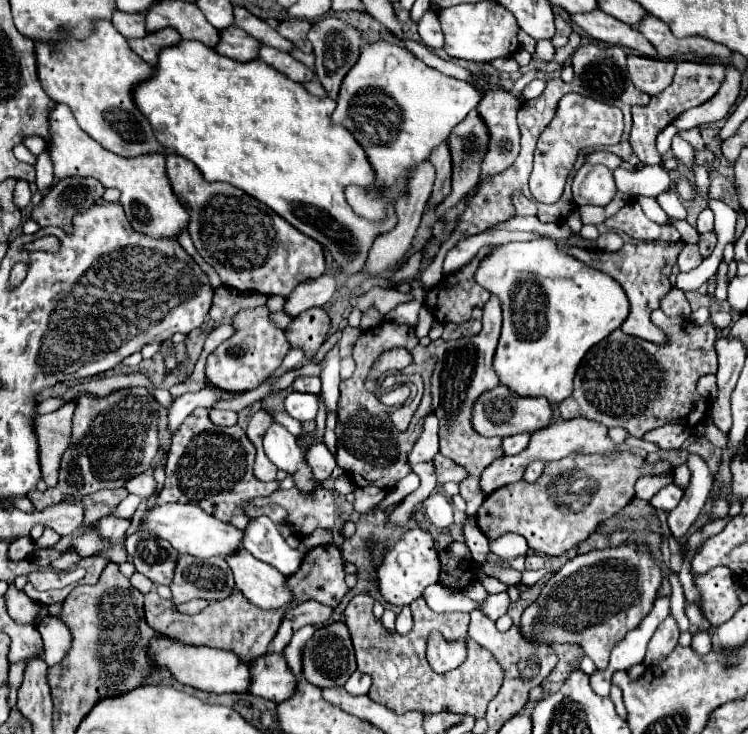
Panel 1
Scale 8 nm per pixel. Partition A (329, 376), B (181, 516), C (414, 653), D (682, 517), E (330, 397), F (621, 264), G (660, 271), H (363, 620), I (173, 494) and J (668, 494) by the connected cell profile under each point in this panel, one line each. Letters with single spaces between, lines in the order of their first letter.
A E
B
C H
D
F G
I
J

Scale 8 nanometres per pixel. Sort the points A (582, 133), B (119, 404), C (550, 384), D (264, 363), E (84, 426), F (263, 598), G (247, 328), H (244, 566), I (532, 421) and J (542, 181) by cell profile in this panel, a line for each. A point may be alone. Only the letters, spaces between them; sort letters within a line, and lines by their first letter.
A J
B E
C
D G
F H
I

